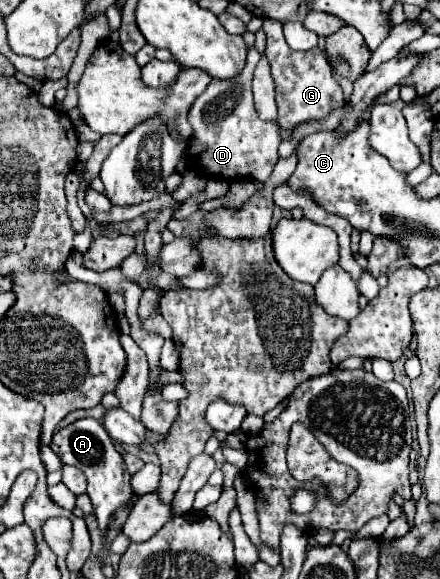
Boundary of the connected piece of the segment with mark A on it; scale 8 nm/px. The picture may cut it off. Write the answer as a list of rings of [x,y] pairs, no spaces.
[[[95,418],[77,420],[77,422],[61,428],[59,432],[55,432],[49,446],[61,458],[63,464],[77,466],[87,476],[87,496],[93,504],[93,514],[99,522],[101,534],[107,534],[111,518],[117,514],[117,510],[133,506],[135,492],[129,482],[131,474],[125,468],[121,454],[115,450],[113,440],[109,438],[109,434],[105,434],[103,424],[97,422]]]

